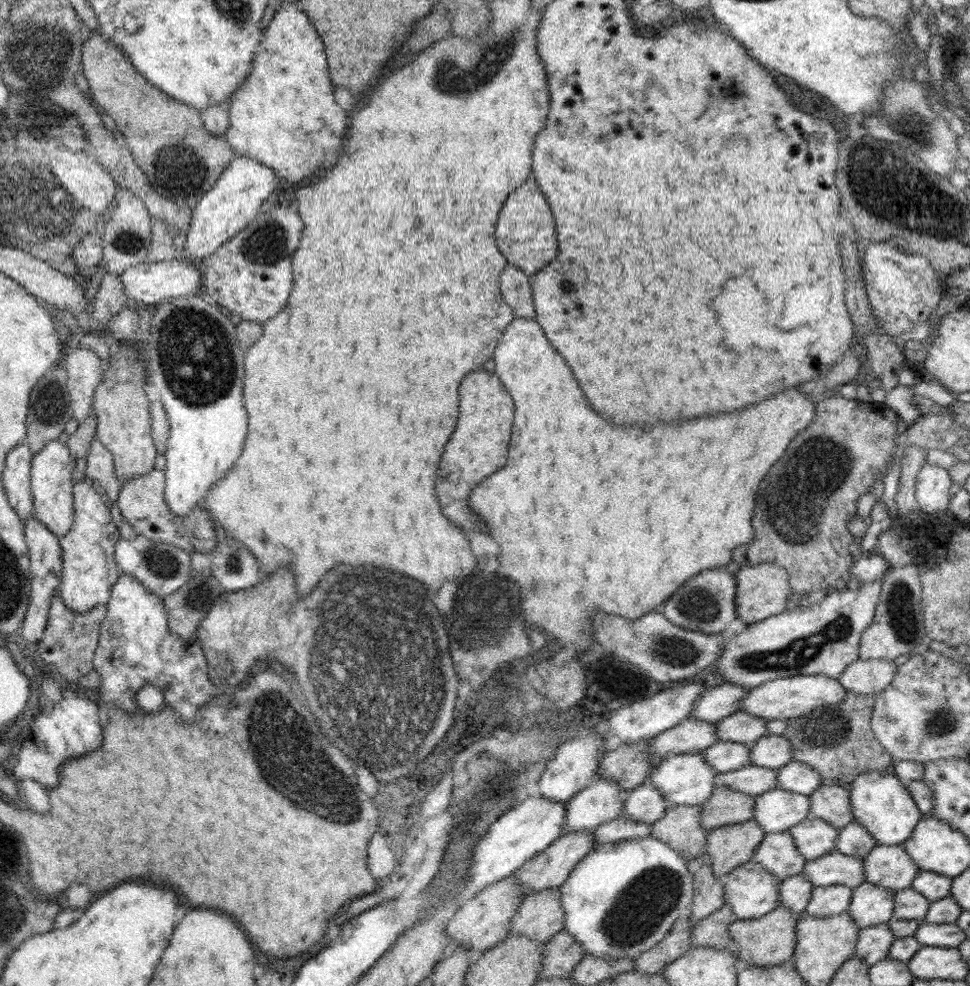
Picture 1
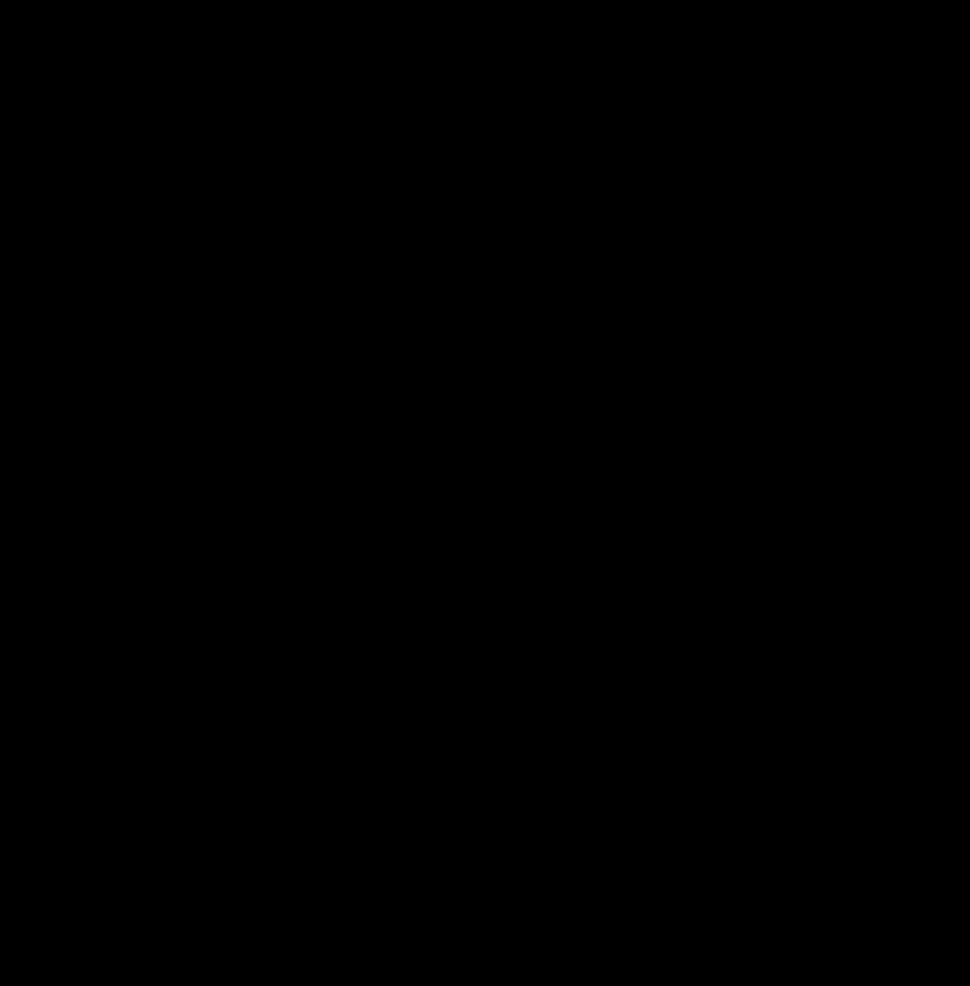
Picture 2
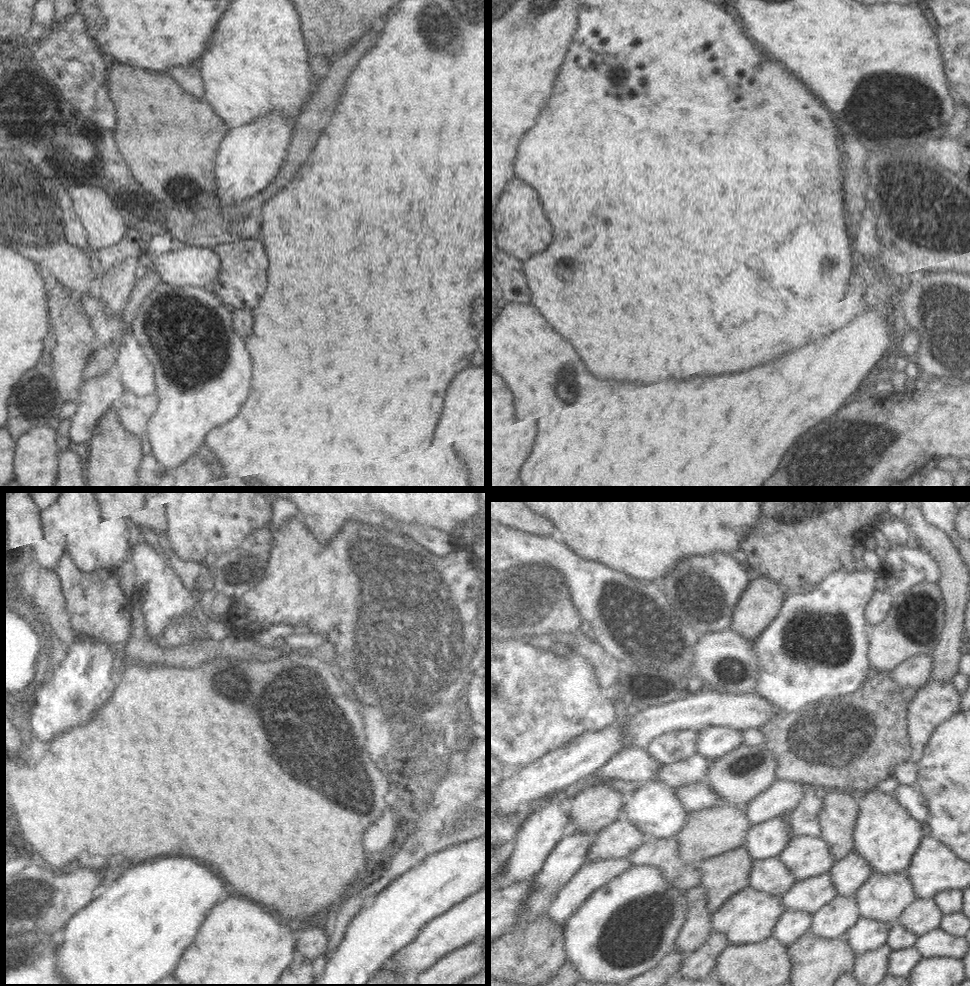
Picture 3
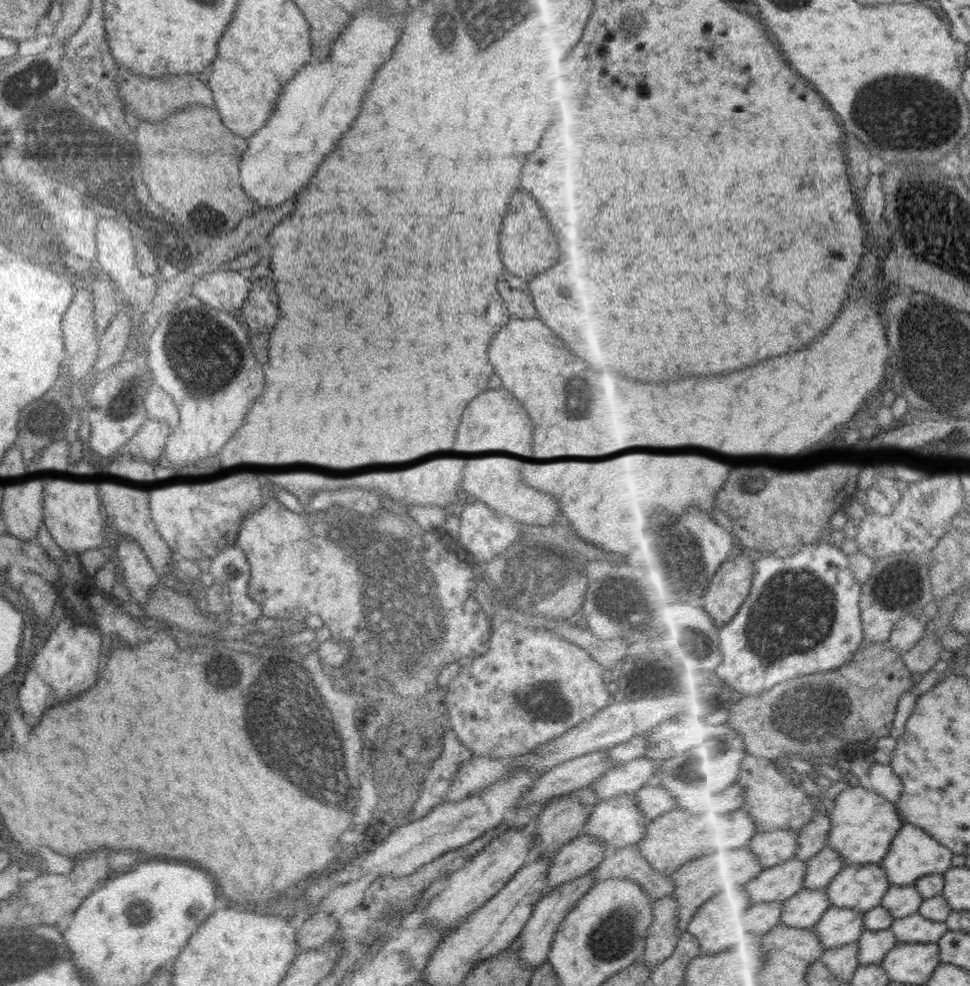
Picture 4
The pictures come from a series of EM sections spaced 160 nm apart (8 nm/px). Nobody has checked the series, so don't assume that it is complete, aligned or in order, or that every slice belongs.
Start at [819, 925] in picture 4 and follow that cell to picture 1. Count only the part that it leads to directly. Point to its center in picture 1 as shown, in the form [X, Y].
[870, 905]

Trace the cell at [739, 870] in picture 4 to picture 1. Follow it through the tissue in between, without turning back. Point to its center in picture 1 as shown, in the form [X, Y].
[777, 854]

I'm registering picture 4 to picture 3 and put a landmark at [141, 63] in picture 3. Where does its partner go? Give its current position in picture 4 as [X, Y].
[155, 83]

